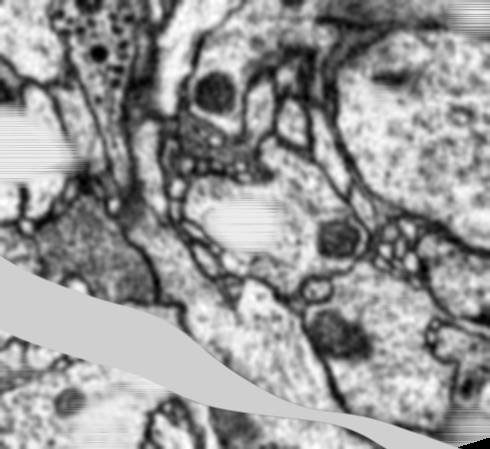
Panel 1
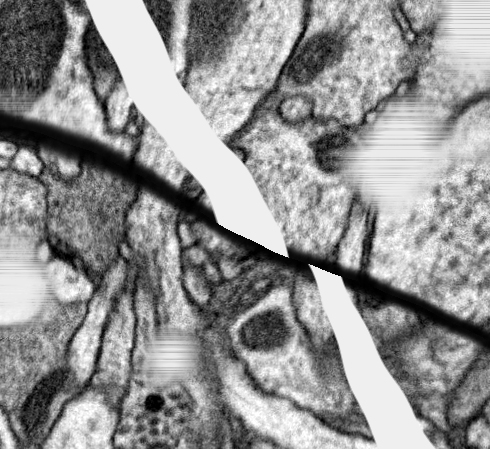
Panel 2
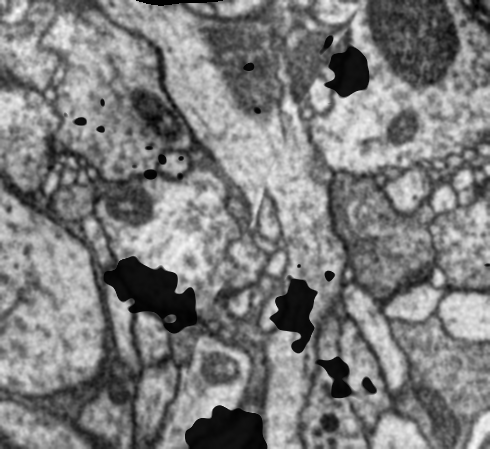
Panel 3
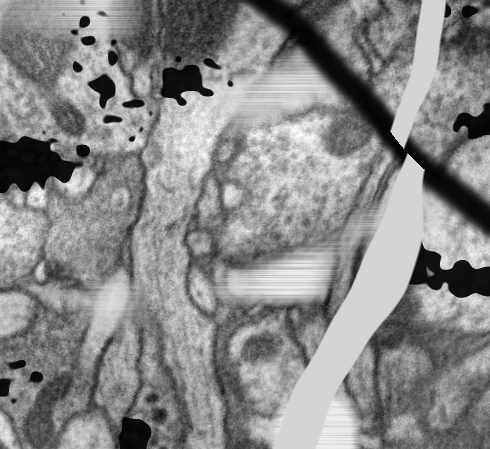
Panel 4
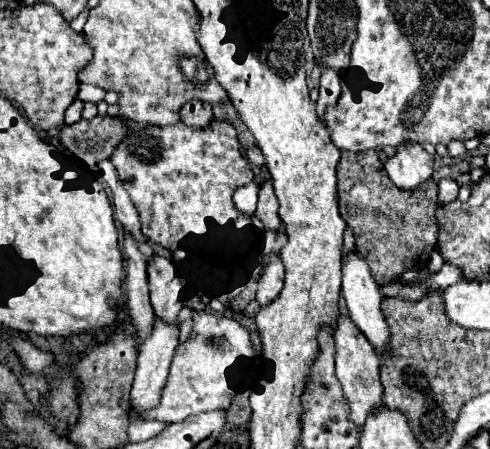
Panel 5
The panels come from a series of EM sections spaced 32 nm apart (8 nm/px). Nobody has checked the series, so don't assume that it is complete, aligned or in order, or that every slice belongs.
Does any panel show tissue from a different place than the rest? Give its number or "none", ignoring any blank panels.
none

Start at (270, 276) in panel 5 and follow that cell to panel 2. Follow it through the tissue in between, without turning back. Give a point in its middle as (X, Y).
(196, 290)

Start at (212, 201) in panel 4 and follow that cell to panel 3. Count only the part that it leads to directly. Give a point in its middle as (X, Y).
(269, 227)

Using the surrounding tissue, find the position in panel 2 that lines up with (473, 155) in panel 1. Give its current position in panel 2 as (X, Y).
(487, 191)

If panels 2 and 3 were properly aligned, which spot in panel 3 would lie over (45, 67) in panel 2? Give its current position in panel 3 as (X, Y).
(390, 55)

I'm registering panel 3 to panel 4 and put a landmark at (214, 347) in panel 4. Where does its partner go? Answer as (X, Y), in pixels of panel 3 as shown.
(266, 362)

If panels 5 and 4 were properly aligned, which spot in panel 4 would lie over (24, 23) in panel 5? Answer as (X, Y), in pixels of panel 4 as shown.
(453, 58)

